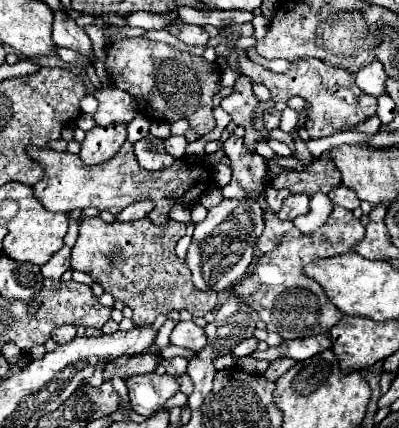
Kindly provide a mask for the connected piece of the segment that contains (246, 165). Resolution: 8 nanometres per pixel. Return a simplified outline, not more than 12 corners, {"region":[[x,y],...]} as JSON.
{"region":[[234,134],[224,152],[234,174],[223,197],[258,200],[270,188],[266,160]]}

